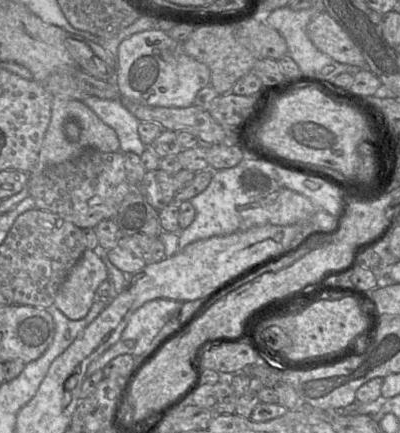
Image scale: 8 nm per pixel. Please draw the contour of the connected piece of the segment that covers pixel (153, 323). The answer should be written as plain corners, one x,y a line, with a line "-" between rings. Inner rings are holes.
155,299
145,303
132,314
119,340
93,360
85,373
105,366
122,354
140,358
162,327
180,310
182,303
171,299

